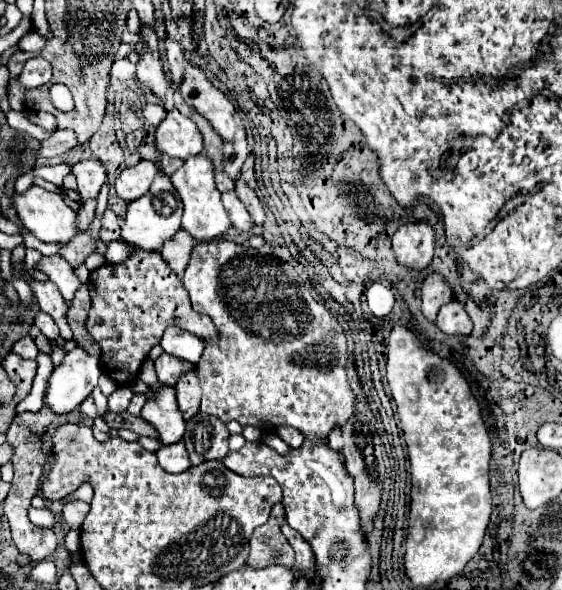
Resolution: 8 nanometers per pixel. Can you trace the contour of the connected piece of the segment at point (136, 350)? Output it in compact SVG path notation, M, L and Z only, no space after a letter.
M134 248L126 262L104 264L90 272L88 288L92 308L86 328L102 348L102 372L120 386L136 380L144 354L148 354L148 350L160 342L168 326L178 326L196 334L198 338L216 338L212 320L192 310L188 292L158 252Z

